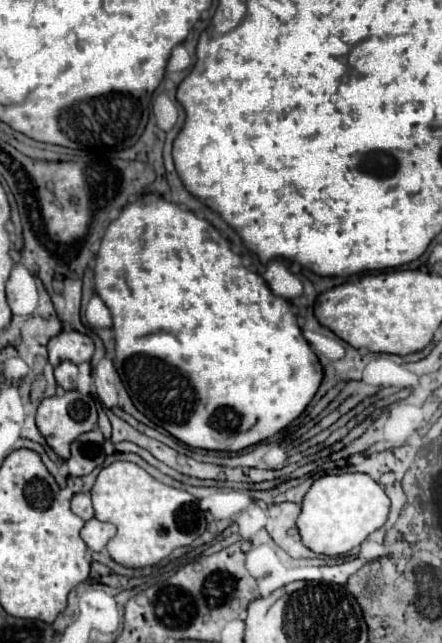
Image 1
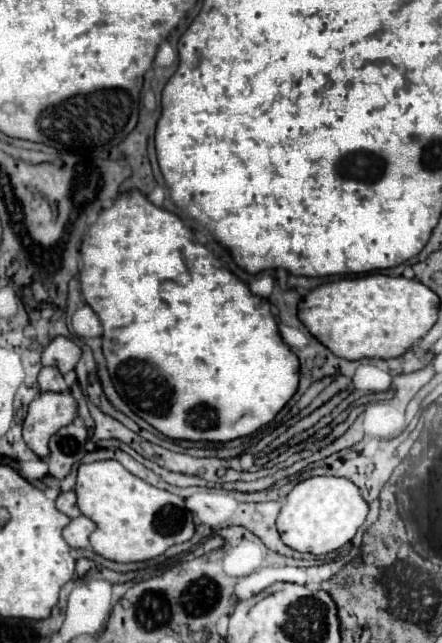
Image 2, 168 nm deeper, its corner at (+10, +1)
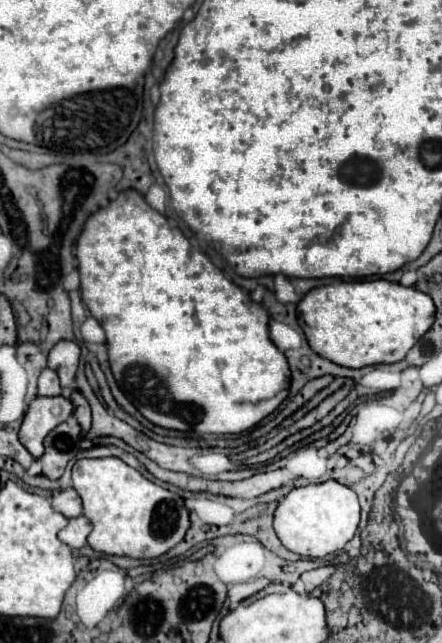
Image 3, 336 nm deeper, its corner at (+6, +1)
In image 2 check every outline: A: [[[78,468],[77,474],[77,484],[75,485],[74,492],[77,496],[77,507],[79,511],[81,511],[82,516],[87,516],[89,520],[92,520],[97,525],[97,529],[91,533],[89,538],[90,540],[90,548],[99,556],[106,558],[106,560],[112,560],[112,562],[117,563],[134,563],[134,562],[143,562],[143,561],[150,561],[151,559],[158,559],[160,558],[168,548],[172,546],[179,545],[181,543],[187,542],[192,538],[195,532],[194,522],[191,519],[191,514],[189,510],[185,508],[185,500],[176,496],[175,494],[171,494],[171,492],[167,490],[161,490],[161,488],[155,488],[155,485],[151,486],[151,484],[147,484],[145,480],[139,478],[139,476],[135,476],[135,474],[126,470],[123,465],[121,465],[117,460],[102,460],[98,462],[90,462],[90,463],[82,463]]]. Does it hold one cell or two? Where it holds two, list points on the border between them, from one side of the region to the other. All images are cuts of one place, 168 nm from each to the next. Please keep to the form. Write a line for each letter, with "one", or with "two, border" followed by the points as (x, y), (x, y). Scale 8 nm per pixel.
A: one

